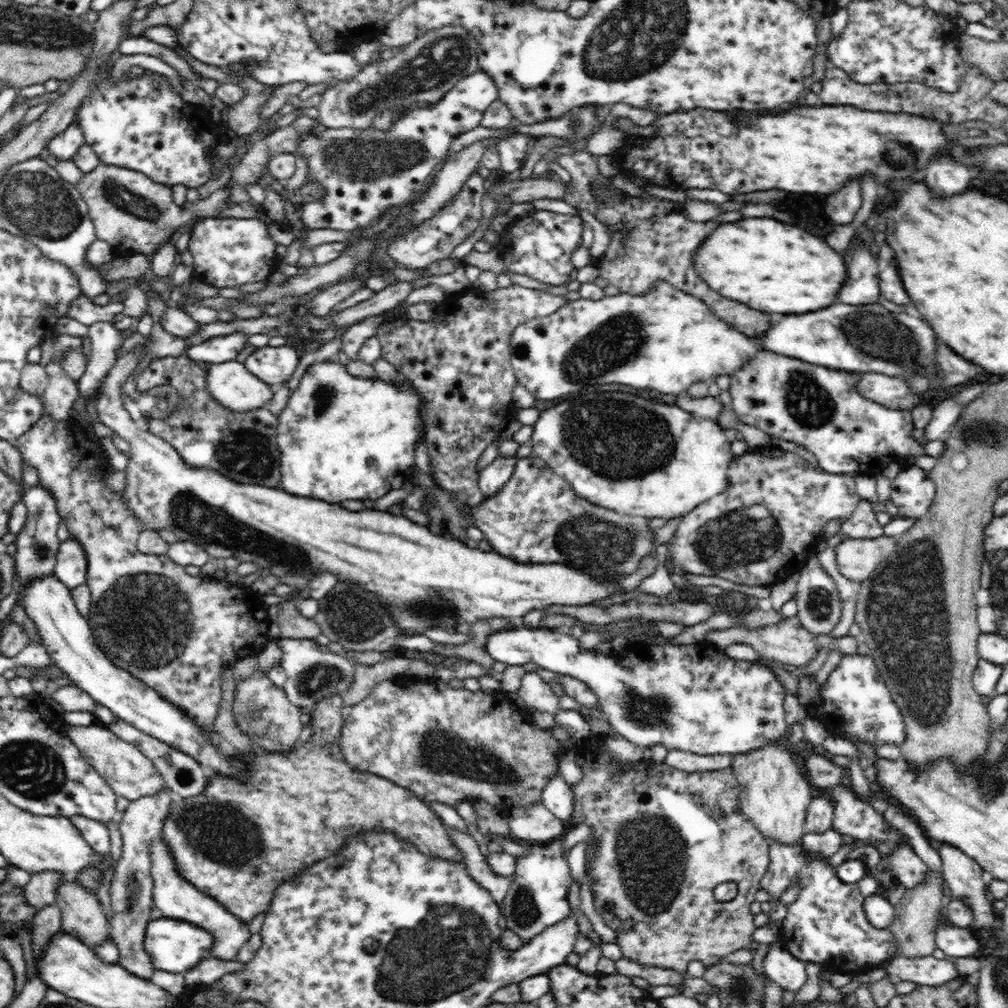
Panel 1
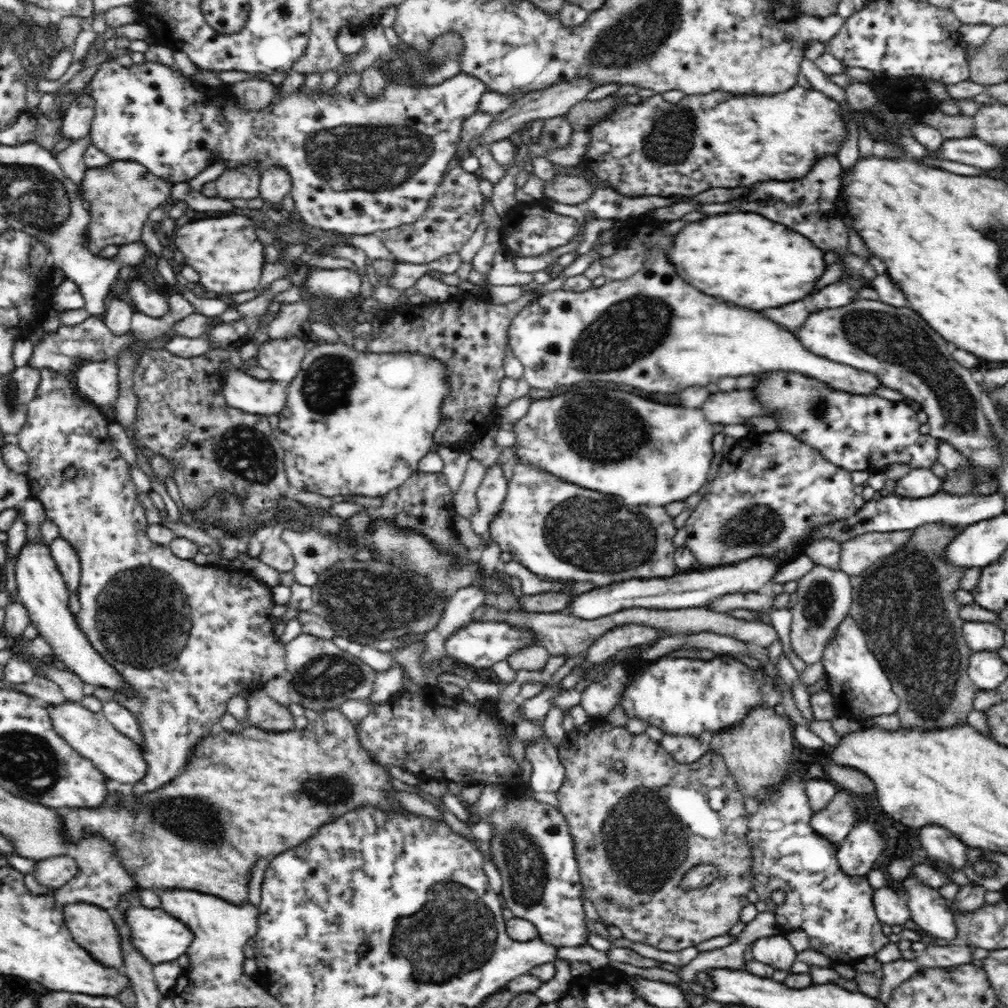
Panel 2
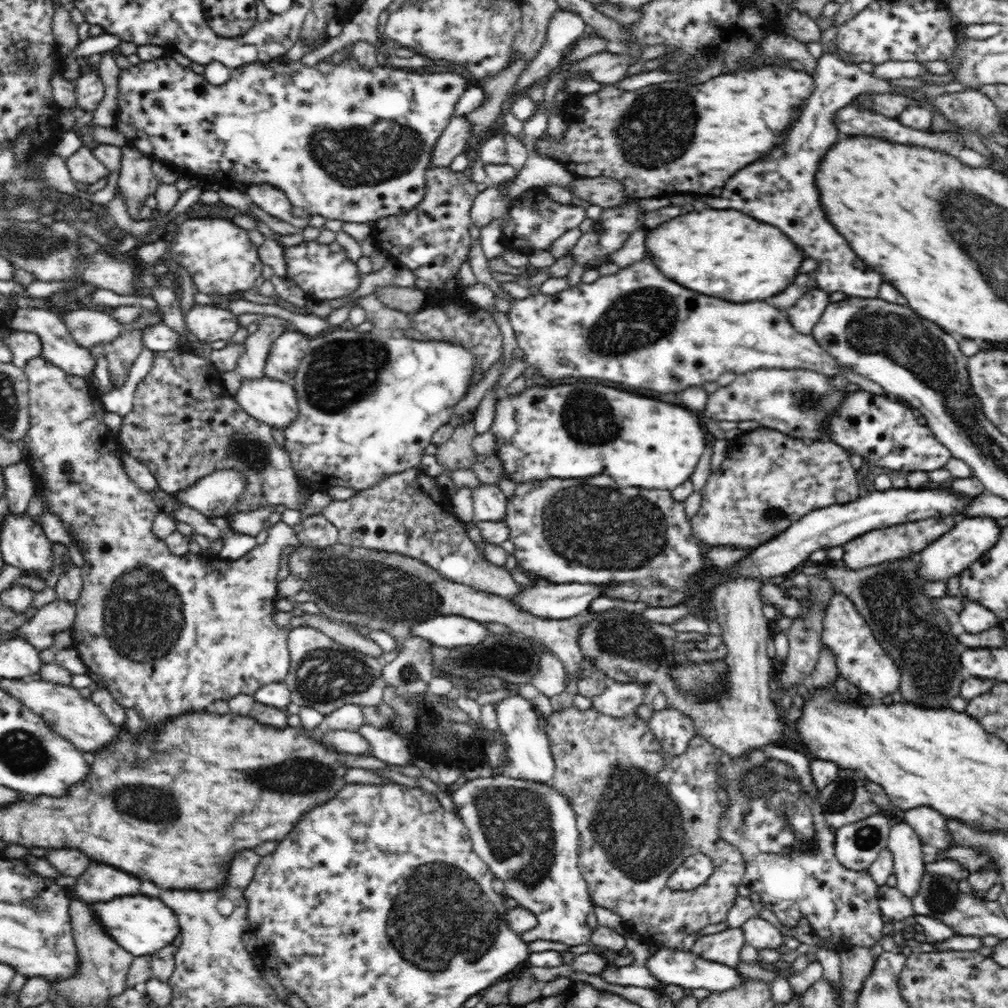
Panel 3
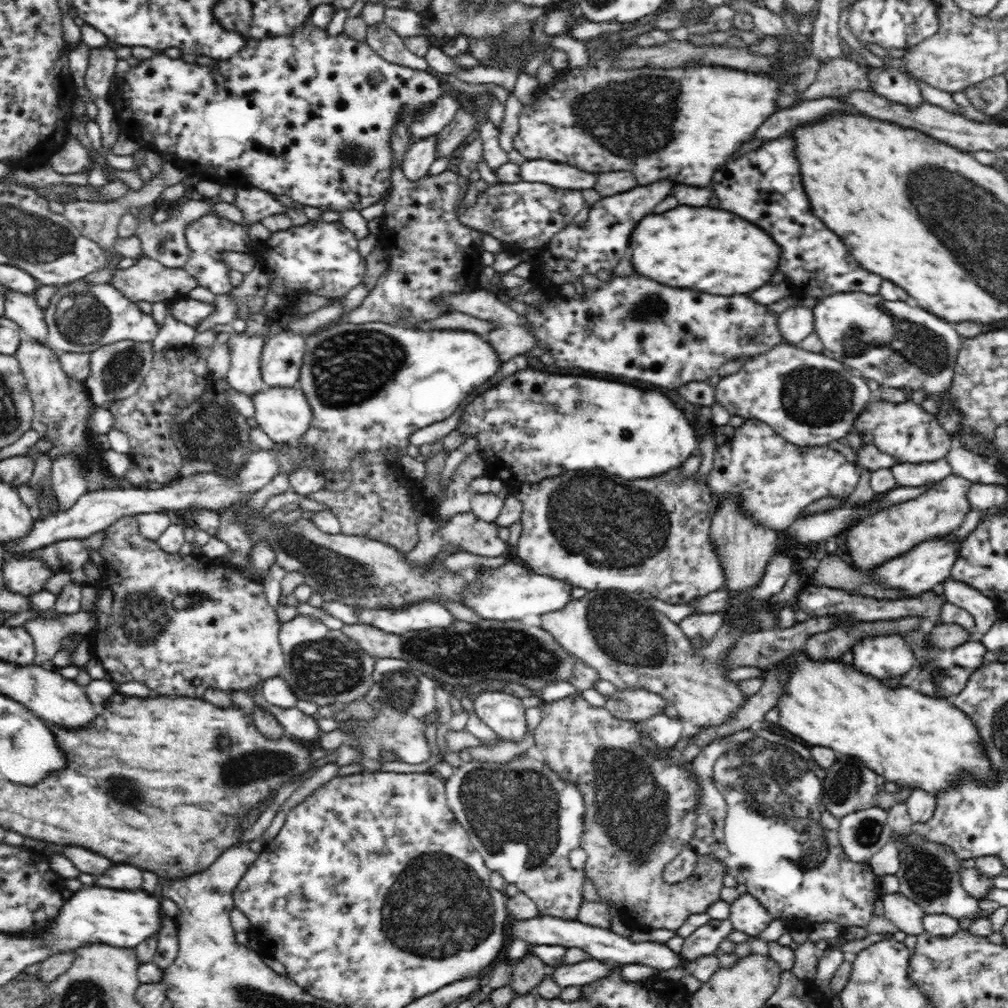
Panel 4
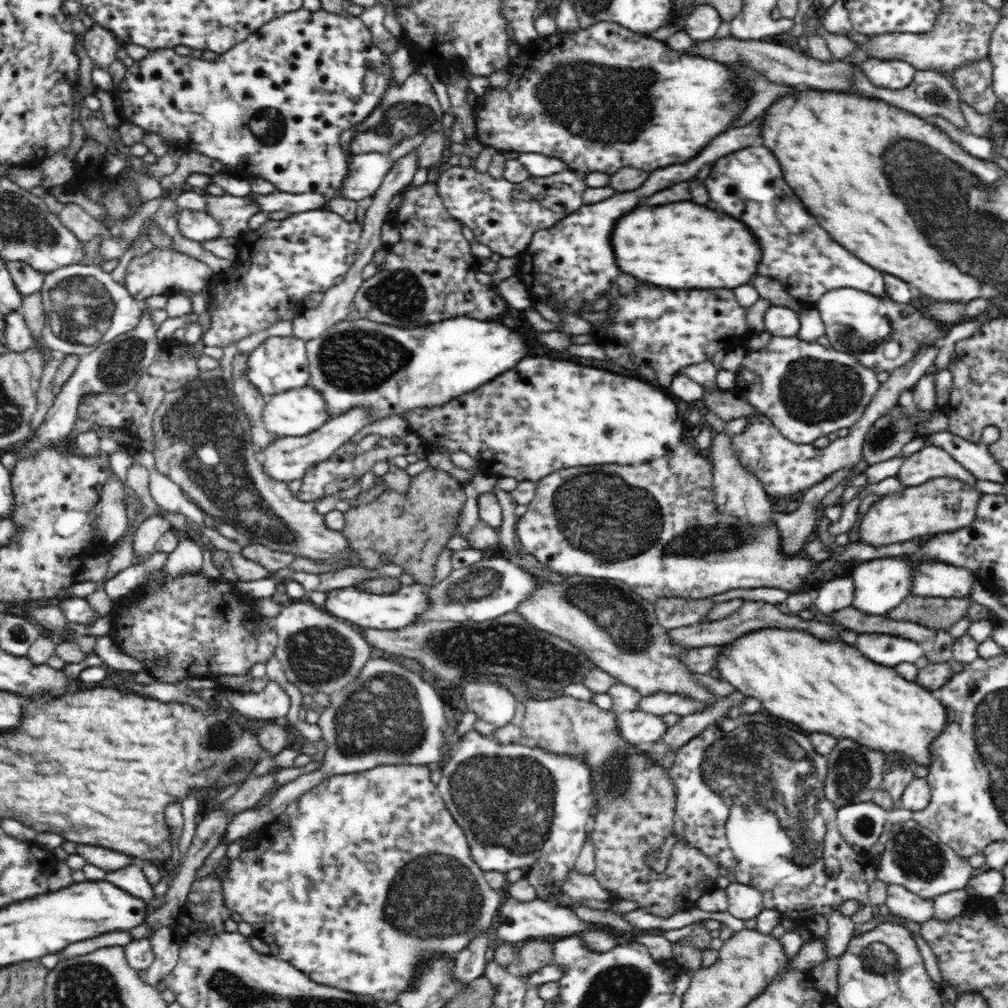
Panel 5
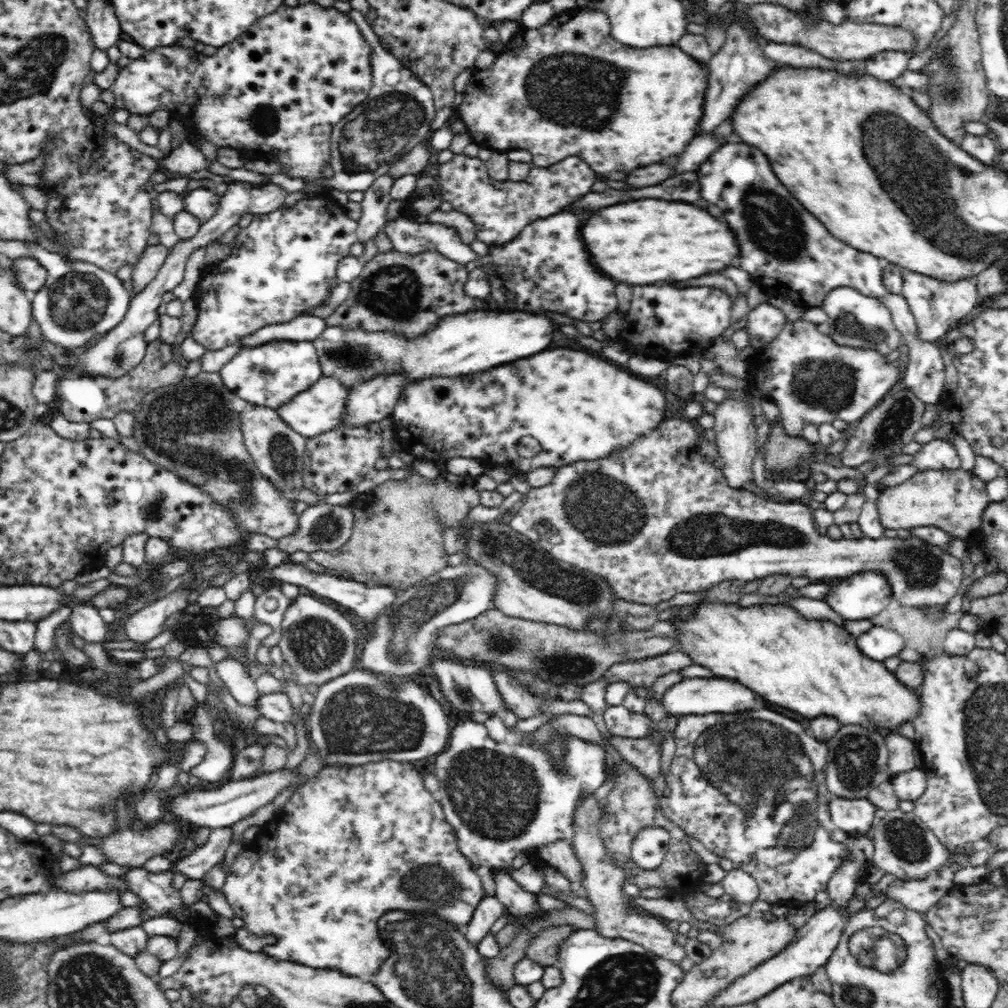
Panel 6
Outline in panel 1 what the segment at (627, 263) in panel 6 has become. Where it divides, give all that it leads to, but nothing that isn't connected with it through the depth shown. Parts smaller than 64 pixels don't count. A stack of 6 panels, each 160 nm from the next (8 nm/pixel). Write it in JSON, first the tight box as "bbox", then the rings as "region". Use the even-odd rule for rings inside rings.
{"bbox":[692,218,846,314],"region":[[[748,218],[720,226],[702,246],[696,248],[692,265],[696,267],[698,277],[702,276],[702,280],[706,280],[706,284],[724,298],[738,300],[768,314],[806,314],[828,308],[834,304],[846,280],[844,256],[832,250],[824,238],[812,236],[802,228],[782,224],[774,218]]]}

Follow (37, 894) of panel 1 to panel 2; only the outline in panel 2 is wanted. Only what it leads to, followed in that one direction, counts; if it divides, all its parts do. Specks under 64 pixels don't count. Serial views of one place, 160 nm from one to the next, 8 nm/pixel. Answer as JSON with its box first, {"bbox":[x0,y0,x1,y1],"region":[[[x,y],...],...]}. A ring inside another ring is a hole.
{"bbox":[31,854,78,889],"region":[[[69,854],[62,856],[52,856],[46,860],[40,860],[35,864],[31,872],[38,884],[48,887],[48,889],[60,889],[76,876],[78,867],[74,858]]]}

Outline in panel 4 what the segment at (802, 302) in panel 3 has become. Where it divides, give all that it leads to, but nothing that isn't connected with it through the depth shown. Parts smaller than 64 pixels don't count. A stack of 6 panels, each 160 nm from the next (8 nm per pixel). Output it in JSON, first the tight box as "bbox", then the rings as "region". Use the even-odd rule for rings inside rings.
{"bbox":[778,305,815,345],"region":[[[796,305],[778,314],[778,329],[786,342],[798,345],[815,332],[812,308]]]}

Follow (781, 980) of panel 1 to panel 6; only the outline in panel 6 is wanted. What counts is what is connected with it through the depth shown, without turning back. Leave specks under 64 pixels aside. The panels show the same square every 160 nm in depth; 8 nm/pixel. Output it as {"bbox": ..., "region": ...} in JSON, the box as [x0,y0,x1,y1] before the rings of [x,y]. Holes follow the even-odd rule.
{"bbox":[720,868,759,907],"region":[[[740,868],[728,870],[720,883],[726,891],[725,894],[736,903],[750,907],[759,900],[759,887],[755,878]]]}

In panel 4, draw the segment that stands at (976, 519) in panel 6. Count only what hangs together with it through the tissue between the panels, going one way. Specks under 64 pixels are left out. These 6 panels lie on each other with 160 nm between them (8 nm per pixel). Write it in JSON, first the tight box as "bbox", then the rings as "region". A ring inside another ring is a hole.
{"bbox":[842,475,972,571],"region":[[[951,475],[934,483],[930,490],[915,499],[894,504],[862,518],[846,531],[842,539],[848,546],[852,564],[862,571],[870,571],[888,562],[888,559],[907,554],[922,542],[956,532],[971,510],[967,492],[970,491],[972,484],[966,478]]]}

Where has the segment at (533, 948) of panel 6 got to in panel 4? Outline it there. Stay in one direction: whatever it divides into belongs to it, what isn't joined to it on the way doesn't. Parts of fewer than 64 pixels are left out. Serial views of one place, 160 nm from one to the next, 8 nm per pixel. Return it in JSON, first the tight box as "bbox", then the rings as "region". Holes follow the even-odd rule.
{"bbox":[509,950,554,995],"region":[[[529,950],[513,963],[513,976],[509,984],[519,995],[528,995],[542,979],[551,977],[554,968],[543,964],[542,959],[534,956]]]}

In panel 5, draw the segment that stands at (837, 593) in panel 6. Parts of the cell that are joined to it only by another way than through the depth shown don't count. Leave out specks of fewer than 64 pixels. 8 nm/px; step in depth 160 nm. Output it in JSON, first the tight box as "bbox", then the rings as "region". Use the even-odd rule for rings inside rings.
{"bbox":[851,557,914,615],"region":[[[887,557],[860,562],[851,572],[854,581],[852,607],[866,614],[885,615],[910,595],[914,567],[902,557]]]}

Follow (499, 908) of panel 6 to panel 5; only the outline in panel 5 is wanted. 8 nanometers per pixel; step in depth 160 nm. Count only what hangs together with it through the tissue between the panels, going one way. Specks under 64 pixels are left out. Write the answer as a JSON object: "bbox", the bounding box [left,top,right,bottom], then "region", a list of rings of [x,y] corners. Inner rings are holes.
{"bbox":[452,924,496,985],"region":[[[496,924],[486,932],[481,933],[476,939],[472,940],[468,947],[456,957],[456,964],[452,968],[452,976],[462,984],[469,985],[478,976],[483,976],[487,961],[485,958],[486,950],[490,946],[490,940],[494,937]]]}

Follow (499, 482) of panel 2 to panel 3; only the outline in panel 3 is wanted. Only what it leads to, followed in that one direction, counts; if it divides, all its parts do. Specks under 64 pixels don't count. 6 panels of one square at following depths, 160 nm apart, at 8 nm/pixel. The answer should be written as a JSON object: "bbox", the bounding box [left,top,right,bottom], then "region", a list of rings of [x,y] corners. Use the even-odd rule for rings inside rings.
{"bbox":[473,485,507,522],"region":[[[481,485],[473,490],[474,521],[496,522],[503,520],[507,499],[497,485]]]}

